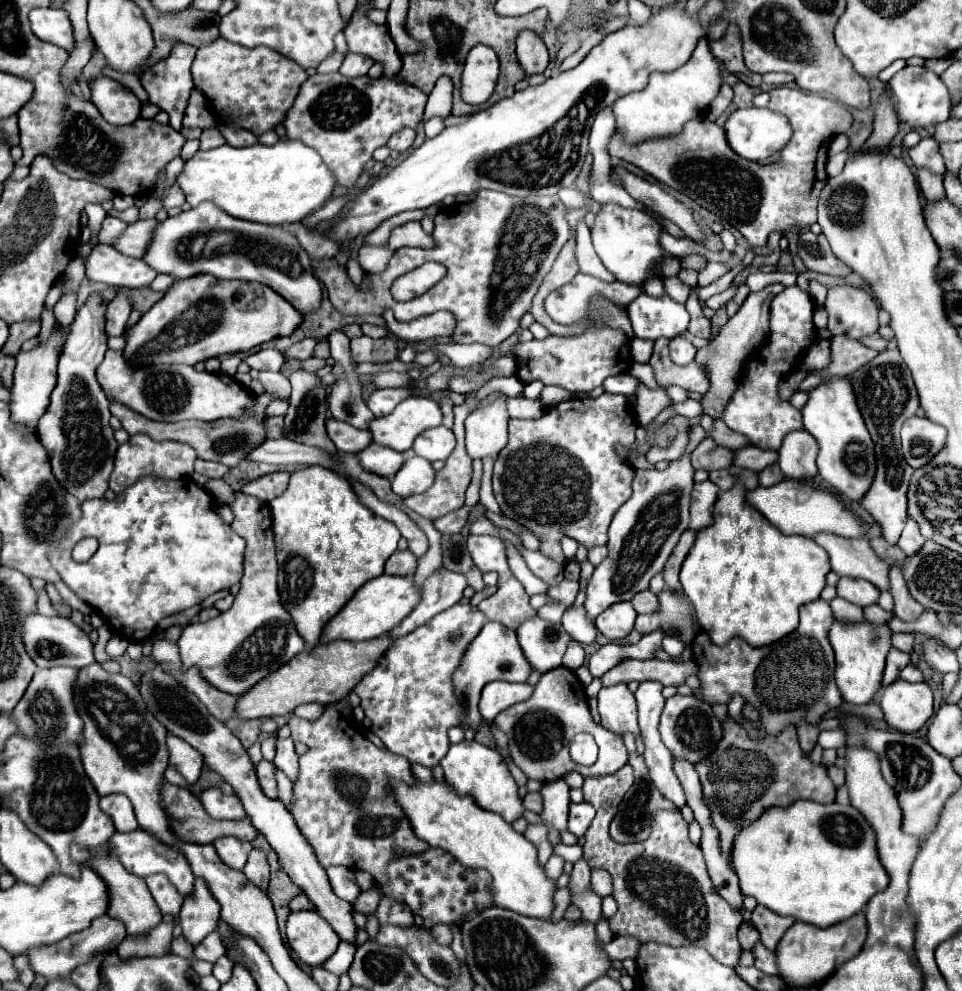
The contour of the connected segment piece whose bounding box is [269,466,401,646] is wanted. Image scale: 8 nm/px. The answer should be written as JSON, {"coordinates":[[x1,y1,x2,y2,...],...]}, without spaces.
{"coordinates":[[323,466,291,474,285,494,269,502,279,562,279,596,297,632,311,646,319,644,323,626,349,602,359,586,383,574,385,560,397,550,397,526,361,506,353,486]]}

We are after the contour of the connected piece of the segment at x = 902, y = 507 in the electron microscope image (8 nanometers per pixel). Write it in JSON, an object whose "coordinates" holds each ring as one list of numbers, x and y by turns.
{"coordinates":[[899,350,879,352,869,364,851,374,849,380,853,382,857,402,865,418,867,430,875,442,875,454,877,454,877,474,873,478,873,486,867,490,861,504,881,524,883,538,891,544,897,544,907,520,907,490,913,476,913,468,909,468,905,458,901,458,899,430,901,424,907,418,915,416,919,408,917,388,913,384,909,368,901,360]]}

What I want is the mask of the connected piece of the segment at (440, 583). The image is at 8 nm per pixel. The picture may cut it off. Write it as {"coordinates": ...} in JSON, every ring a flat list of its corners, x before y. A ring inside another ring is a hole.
{"coordinates":[[449,570,433,572,423,584,421,602,413,608,413,612,399,626,395,626,391,632,387,632,387,636,401,638,401,636,413,632,415,628,419,628,421,624,425,624,427,620,431,620,441,610,451,608,453,604,457,604,461,600,465,586,467,586,467,580,463,574,449,572]]}

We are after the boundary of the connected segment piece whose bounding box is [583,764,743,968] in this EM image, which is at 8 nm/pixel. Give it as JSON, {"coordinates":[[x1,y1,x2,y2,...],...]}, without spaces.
{"coordinates":[[625,764,621,770,617,770,615,774,609,774,609,776,601,776,601,778,585,778,583,783,583,794,585,794,585,802,589,802,591,806,595,806,595,810,597,810,597,816,595,816,595,820,591,822,591,826,589,826,589,830,585,832,585,844,583,844,583,854,587,856,587,860,589,860,589,866,591,868,605,868,609,874,611,874,611,878,613,878,613,898,615,898,615,902,617,902,617,912,609,918,609,928,611,928,611,932,615,934,615,936,631,936,631,938,635,938,637,942,661,942,661,944,667,944,667,946,697,946,697,948,705,948,717,962,721,962,721,964,725,964,725,966,737,966,737,958,739,958,739,954,741,954,741,946,739,946,739,942,737,942,737,928,739,928,739,924,743,922,743,916,741,916,741,912,739,910,733,910,733,906,729,906,719,894,717,894,717,890,715,890,715,886,713,886,713,882,711,882,711,878,709,878,709,874,707,874,707,866,705,866,705,858,703,858,703,852,701,852,701,848,699,846,695,846,695,844,691,844,691,840,689,840,689,836,687,836,687,822,681,818,680,810,675,809,675,812,669,812,669,810,662,810,655,814,655,818,653,818,653,822,651,823,651,836,649,836,649,840,645,840,645,842,635,842,635,844,619,844,619,842,615,842,611,836,609,836,609,824,611,824,611,820,613,820,613,816,617,814,617,810,619,810,619,804,621,804,621,800,623,800,623,796,625,796,625,792,631,788,633,785,633,768,629,766,629,764]]}

